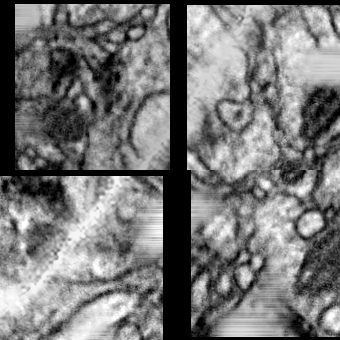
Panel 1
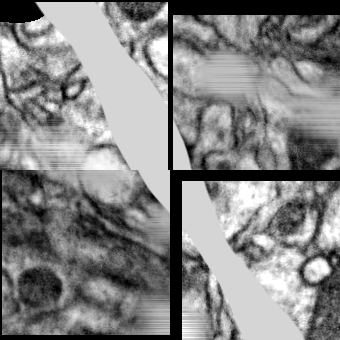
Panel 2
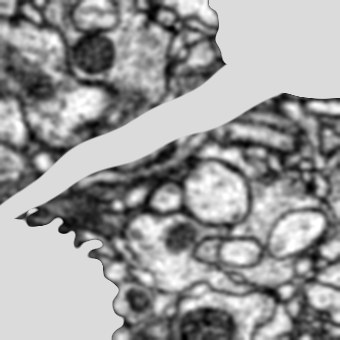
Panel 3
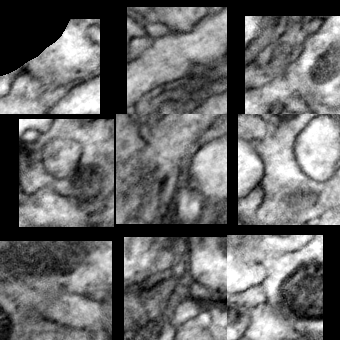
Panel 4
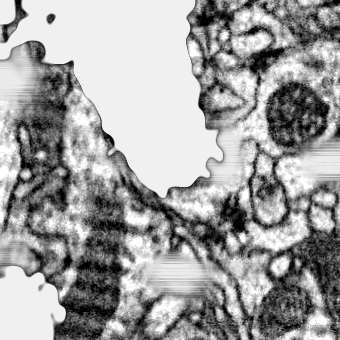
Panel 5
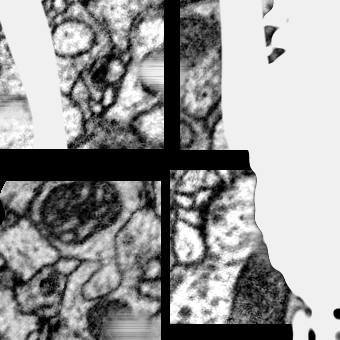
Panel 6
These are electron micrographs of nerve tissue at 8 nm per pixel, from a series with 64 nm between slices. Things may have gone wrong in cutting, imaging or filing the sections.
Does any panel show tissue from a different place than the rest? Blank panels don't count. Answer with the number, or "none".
none

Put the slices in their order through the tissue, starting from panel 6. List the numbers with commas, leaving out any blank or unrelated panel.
6, 5, 4, 3, 2, 1

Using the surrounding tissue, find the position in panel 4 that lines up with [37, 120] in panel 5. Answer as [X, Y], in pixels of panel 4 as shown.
[178, 88]

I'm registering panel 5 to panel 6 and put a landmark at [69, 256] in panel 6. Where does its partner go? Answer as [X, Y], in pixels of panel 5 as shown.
[269, 149]

